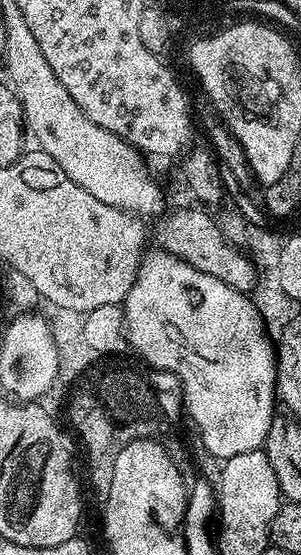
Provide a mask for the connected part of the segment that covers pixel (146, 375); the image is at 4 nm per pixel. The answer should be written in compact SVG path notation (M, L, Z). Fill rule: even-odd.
M107 357L84 370L75 380L68 399L92 399L107 420L114 433L120 435L112 443L112 453L116 460L134 443L151 443L160 451L171 444L170 429L182 417L183 387L176 375L160 371L155 367L142 364L139 360L128 361L124 357Z

